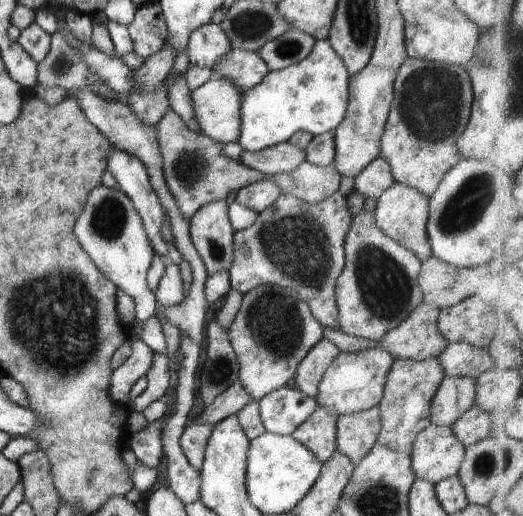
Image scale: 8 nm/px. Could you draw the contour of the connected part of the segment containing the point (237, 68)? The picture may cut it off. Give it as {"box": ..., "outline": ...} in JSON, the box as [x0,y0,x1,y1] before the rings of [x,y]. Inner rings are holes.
{"box":[212,48,270,92],"outline":[[[231,48],[216,61],[212,72],[216,77],[228,79],[234,86],[244,92],[256,86],[262,80],[262,77],[265,77],[265,74],[270,72],[270,69],[257,52]]]}

